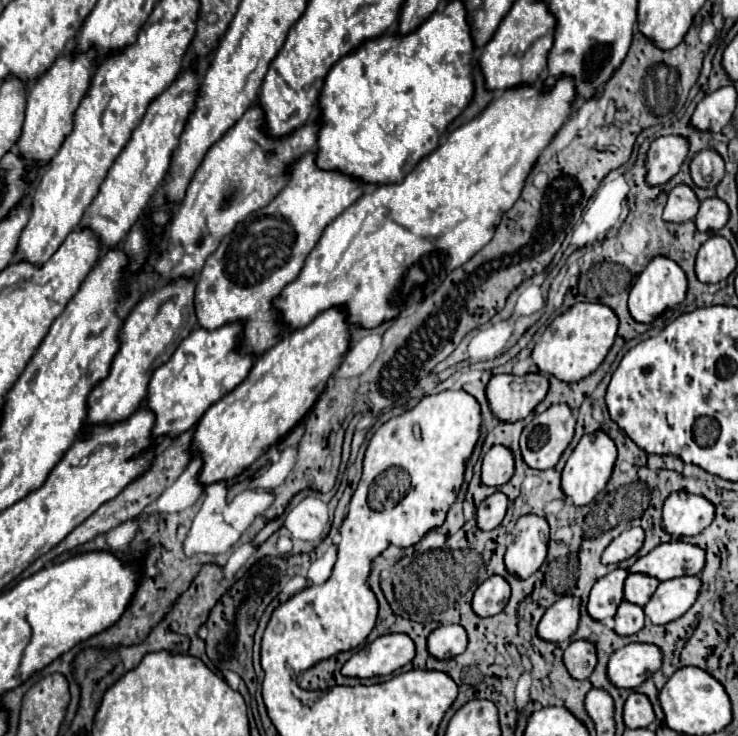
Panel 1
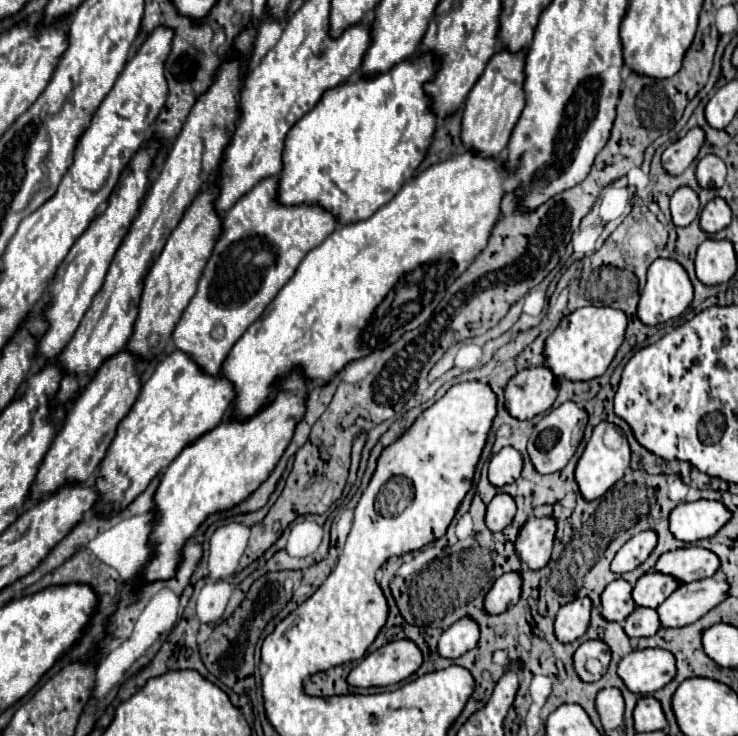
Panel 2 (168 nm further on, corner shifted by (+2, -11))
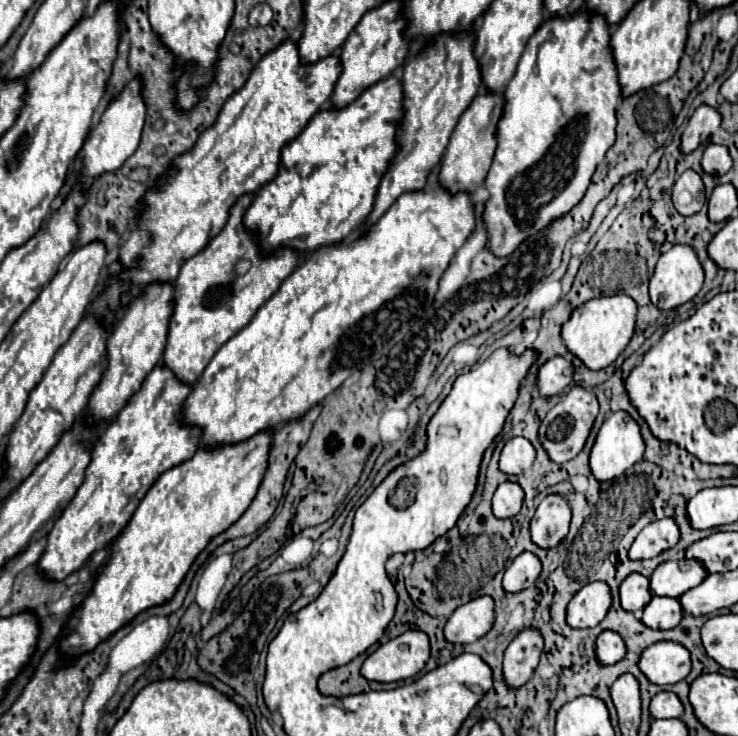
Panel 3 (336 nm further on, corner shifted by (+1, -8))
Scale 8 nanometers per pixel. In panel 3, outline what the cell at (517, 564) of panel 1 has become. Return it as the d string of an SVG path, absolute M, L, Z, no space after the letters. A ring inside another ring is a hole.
M559 494L547 496L531 520L531 542L543 550L555 548L569 532L571 510Z

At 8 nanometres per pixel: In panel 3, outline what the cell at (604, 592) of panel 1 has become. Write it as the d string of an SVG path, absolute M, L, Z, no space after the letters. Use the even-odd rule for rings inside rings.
M629 574L619 586L621 608L627 612L641 610L651 600L651 596L653 594L649 592L649 578L641 574Z

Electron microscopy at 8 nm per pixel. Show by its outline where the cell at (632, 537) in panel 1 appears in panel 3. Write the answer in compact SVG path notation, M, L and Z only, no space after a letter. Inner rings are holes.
M673 518L657 520L647 524L635 542L629 548L629 560L647 560L655 558L663 550L673 548L679 542L679 532L677 524L673 524Z

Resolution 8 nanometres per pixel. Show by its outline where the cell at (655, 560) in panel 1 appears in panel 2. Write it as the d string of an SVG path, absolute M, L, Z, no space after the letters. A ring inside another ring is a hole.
M688 547L678 549L678 553L676 551L664 553L656 563L656 571L674 575L682 583L712 577L718 569L720 569L718 555L702 547Z

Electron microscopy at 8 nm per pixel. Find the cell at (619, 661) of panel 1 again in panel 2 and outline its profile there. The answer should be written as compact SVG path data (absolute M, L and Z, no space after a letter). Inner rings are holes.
M664 649L632 651L620 661L618 675L632 693L650 695L674 679L676 659Z

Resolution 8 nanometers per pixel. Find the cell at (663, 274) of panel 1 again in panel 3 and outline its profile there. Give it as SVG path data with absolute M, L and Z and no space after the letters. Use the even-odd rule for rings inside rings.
M677 244L661 254L649 280L651 302L659 310L673 310L693 300L703 284L703 268L693 248Z

